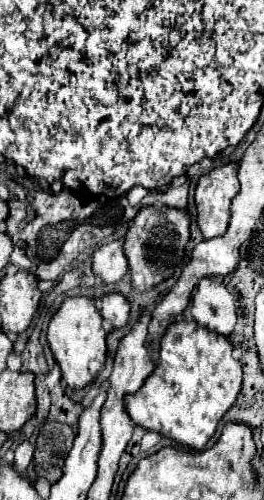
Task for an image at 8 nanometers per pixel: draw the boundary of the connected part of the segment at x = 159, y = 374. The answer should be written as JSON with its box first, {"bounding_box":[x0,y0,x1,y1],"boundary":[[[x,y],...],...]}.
{"bounding_box":[125,320,241,450],"boundary":[[[179,320],[169,324],[161,338],[159,364],[147,376],[145,384],[135,392],[127,394],[125,408],[131,420],[145,430],[155,430],[179,444],[185,444],[193,450],[203,450],[213,432],[217,430],[223,414],[235,404],[237,394],[241,390],[241,364],[231,356],[231,342],[223,334],[215,334],[193,320]]]}

